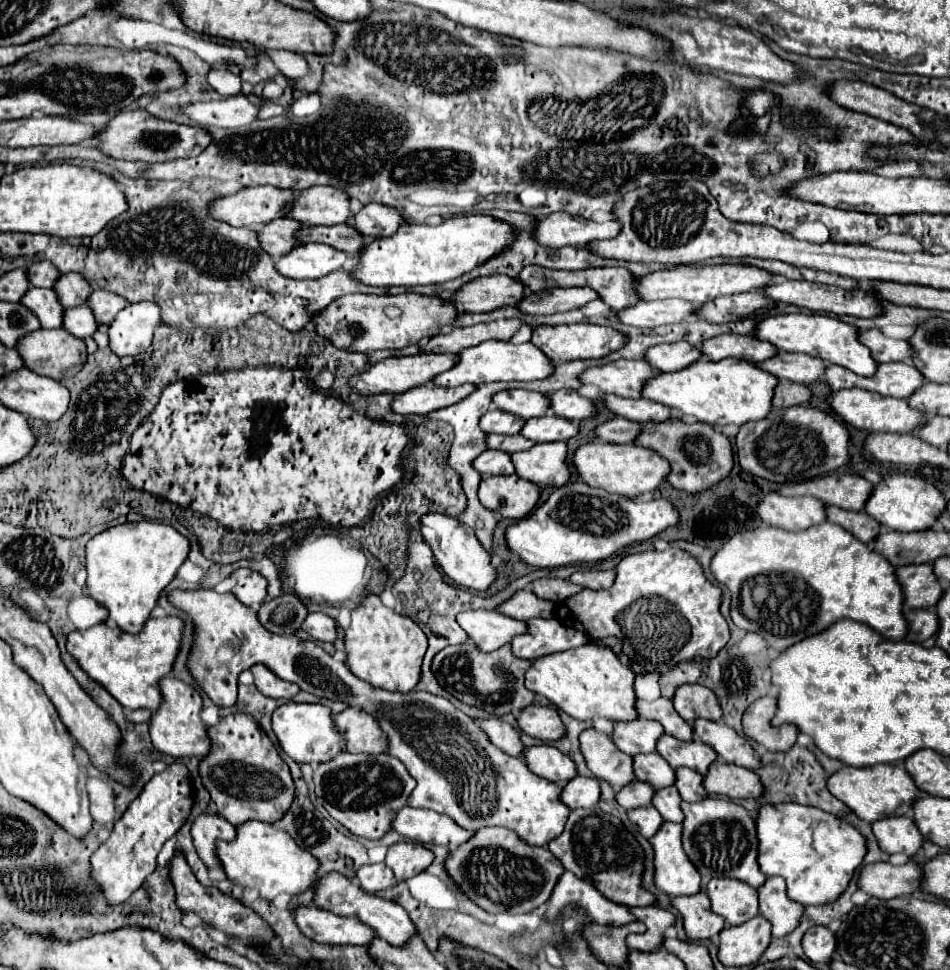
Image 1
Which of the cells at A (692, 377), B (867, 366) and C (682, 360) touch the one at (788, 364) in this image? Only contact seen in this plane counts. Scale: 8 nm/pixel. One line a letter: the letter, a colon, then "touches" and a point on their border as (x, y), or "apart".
A: touches (766, 371)
B: touches (804, 354)
C: apart

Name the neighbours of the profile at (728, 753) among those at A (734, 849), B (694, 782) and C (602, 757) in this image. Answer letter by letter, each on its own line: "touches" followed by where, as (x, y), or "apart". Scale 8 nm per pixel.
A: apart
B: apart
C: apart

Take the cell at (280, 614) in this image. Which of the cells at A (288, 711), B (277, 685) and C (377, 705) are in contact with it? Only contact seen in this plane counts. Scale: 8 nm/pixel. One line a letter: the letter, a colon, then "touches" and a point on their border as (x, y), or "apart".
A: apart
B: apart
C: touches (269, 630)

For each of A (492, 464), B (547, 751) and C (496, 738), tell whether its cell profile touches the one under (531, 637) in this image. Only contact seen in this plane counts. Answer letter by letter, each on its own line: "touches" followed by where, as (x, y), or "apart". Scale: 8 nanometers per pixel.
A: apart
B: apart
C: apart

